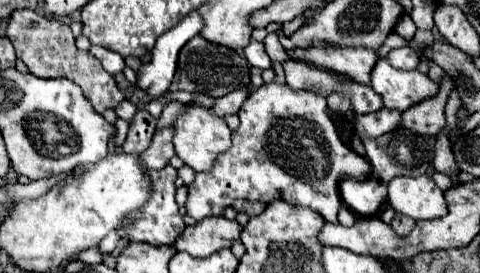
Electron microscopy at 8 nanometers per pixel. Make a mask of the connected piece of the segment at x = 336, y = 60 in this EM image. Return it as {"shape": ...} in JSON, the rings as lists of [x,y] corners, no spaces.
{"shape":[[[336,46],[320,48],[320,50],[300,50],[298,48],[294,52],[288,52],[288,56],[308,58],[314,64],[332,68],[366,86],[370,86],[370,72],[372,72],[372,66],[376,64],[376,52],[364,50],[364,48],[352,48],[352,50],[344,50]]]}

